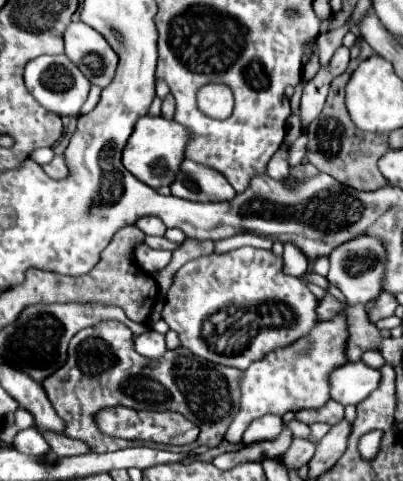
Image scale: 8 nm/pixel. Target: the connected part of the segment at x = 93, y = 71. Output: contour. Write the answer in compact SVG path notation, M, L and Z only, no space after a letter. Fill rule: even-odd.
M71 22L63 34L65 56L87 76L89 82L105 88L115 74L117 54L107 40L83 22Z

